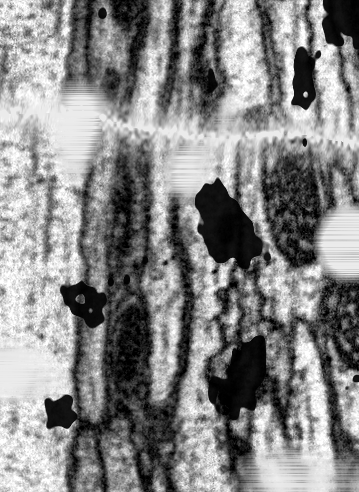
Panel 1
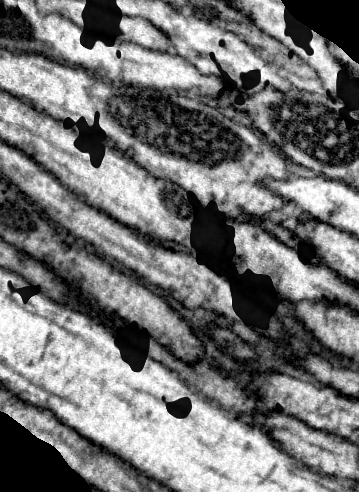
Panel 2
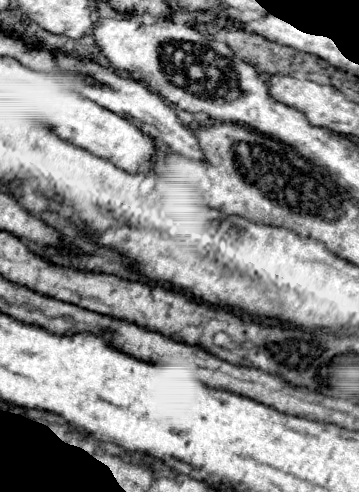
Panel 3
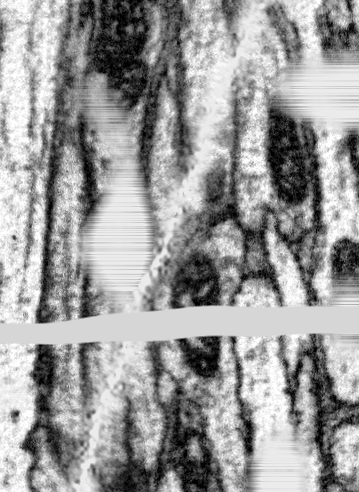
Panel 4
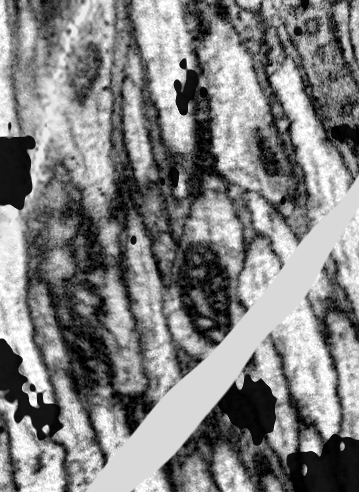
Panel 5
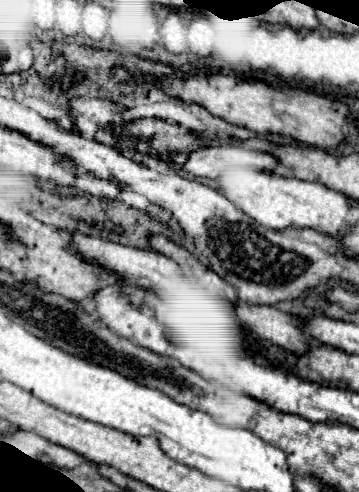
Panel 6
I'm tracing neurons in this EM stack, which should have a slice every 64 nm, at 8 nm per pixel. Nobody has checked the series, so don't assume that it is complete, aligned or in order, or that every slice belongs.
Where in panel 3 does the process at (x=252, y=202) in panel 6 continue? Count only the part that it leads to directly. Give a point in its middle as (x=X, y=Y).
(x=80, y=119)

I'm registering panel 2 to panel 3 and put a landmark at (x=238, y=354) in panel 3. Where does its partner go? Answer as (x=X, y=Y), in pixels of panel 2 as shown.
(x=50, y=260)

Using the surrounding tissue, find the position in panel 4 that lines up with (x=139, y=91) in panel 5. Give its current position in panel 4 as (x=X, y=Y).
(x=175, y=115)

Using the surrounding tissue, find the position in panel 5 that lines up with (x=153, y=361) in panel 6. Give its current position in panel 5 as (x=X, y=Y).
(x=48, y=251)

